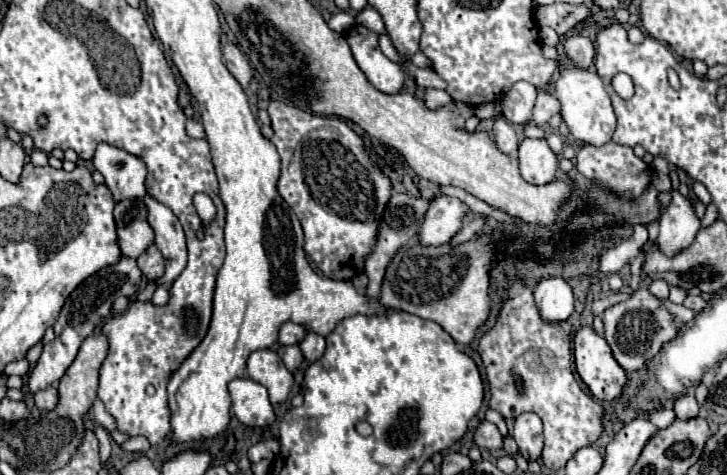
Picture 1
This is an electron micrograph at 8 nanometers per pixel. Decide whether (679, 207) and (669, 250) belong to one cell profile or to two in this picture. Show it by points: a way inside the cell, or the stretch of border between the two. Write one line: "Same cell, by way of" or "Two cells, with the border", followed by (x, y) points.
Same cell, by way of (681, 229)

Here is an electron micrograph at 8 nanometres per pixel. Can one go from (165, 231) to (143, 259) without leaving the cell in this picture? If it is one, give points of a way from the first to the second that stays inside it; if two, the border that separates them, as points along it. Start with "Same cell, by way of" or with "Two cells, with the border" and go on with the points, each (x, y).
Two cells, with the border (151, 281), (161, 278), (165, 272), (164, 257), (154, 243)

